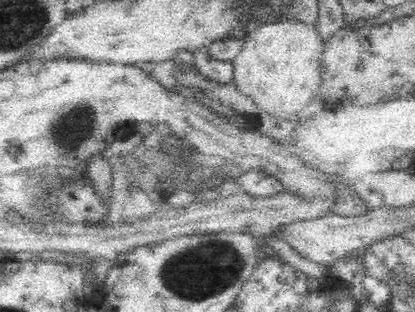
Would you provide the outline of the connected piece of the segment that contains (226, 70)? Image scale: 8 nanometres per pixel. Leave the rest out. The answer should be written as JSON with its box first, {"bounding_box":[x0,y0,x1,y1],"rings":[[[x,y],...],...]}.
{"bounding_box":[188,47,234,85],"rings":[[[207,47],[199,48],[188,58],[198,73],[199,82],[208,81],[208,85],[229,84],[234,80],[234,65],[231,61],[211,59]]]}

